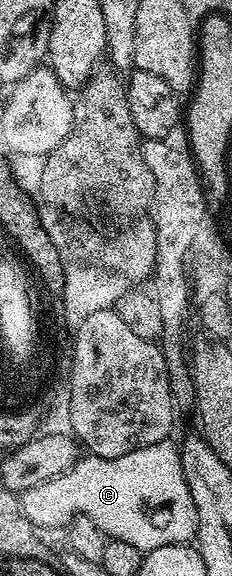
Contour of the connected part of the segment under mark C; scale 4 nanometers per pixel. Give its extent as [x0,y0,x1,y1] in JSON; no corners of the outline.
[20,441,196,553]

